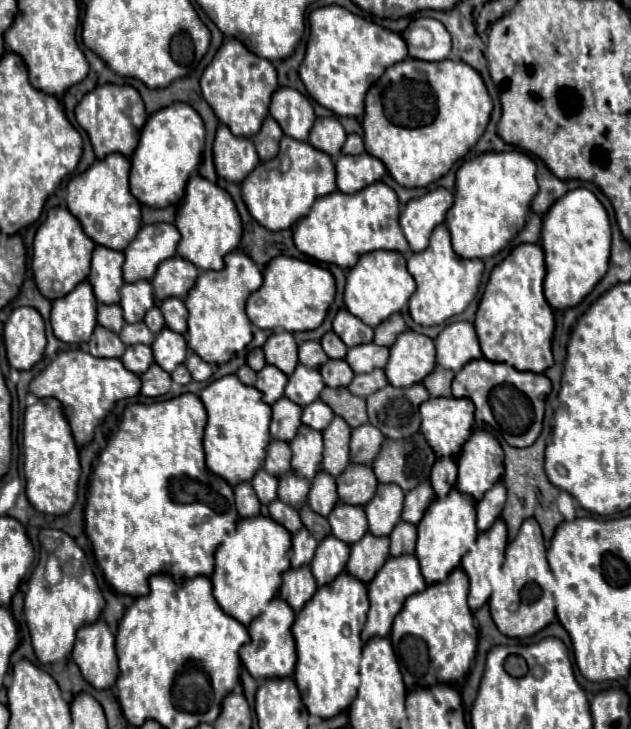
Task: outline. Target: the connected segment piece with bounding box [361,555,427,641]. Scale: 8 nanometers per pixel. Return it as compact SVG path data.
M403 555L403 557L389 557L381 571L375 575L375 579L369 583L369 601L371 607L367 611L367 623L363 627L361 639L369 641L371 637L387 637L391 633L391 621L403 609L403 601L409 595L421 593L427 587L421 571L419 571L419 561L415 555Z

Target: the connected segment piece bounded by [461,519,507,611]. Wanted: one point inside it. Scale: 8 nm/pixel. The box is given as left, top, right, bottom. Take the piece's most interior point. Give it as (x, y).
(488, 552)

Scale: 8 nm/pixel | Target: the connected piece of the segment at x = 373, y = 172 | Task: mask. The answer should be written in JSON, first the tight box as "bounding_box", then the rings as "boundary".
{"bounding_box":[335,153,387,195],"boundary":[[[361,153],[359,157],[341,155],[335,161],[335,171],[337,171],[337,189],[341,193],[351,195],[379,181],[387,169],[379,159],[371,157],[369,153]]]}

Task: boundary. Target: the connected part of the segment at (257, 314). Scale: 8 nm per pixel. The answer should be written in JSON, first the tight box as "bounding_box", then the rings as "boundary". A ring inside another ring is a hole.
{"bounding_box":[247,257,335,333],"boundary":[[[275,257],[263,271],[263,285],[247,299],[247,315],[259,329],[283,329],[289,333],[317,329],[335,299],[335,279],[329,269],[293,257]]]}

